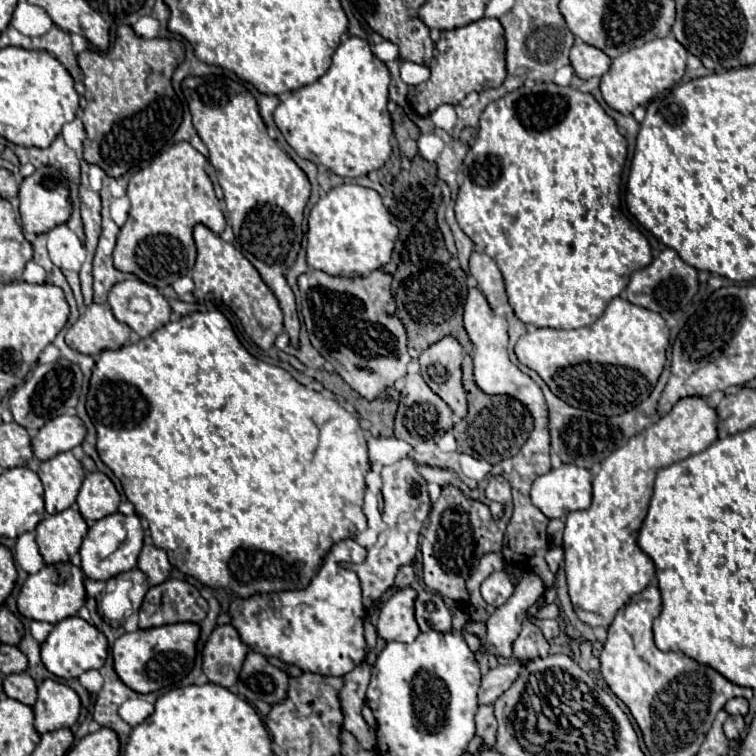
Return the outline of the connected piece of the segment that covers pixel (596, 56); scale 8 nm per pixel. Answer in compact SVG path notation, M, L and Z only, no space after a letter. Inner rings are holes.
M576 39L570 51L570 63L580 79L592 79L592 77L602 77L610 69L612 59L594 45Z

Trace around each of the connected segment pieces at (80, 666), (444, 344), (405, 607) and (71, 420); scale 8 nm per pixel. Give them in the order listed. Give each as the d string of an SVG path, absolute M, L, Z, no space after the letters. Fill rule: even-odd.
M68 617L54 625L54 631L42 643L42 663L50 673L60 679L76 679L84 671L100 669L108 657L108 639L106 635L80 617Z
M450 335L430 345L420 355L420 373L426 385L440 395L458 417L466 415L466 393L460 369L462 357L462 345Z
M404 587L394 593L380 605L378 609L378 635L384 641L400 641L400 643L412 643L420 627L416 625L414 617L414 601L416 601L416 589Z
M76 415L54 417L38 431L38 435L32 437L34 455L40 461L52 459L58 453L70 451L76 445L80 445L84 437L86 437L86 425L80 417Z

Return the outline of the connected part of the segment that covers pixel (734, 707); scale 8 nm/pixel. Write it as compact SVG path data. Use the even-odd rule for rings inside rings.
M736 697L736 699L730 699L724 707L730 715L746 715L748 713L748 701L742 699L742 697Z

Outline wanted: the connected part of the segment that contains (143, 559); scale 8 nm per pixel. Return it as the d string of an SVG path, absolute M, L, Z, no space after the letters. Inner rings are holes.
M144 545L138 557L138 569L142 569L148 575L150 585L158 585L160 581L166 581L170 577L170 561L164 549L158 549L154 545Z

